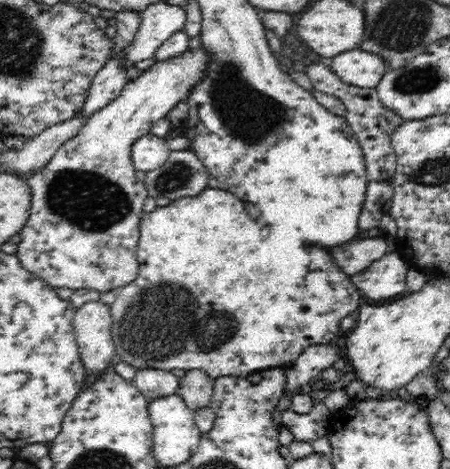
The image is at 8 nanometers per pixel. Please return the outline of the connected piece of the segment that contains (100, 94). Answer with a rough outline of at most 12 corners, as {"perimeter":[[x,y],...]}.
{"perimeter":[[123,54],[97,72],[79,109],[87,121],[119,97],[131,80]]}

